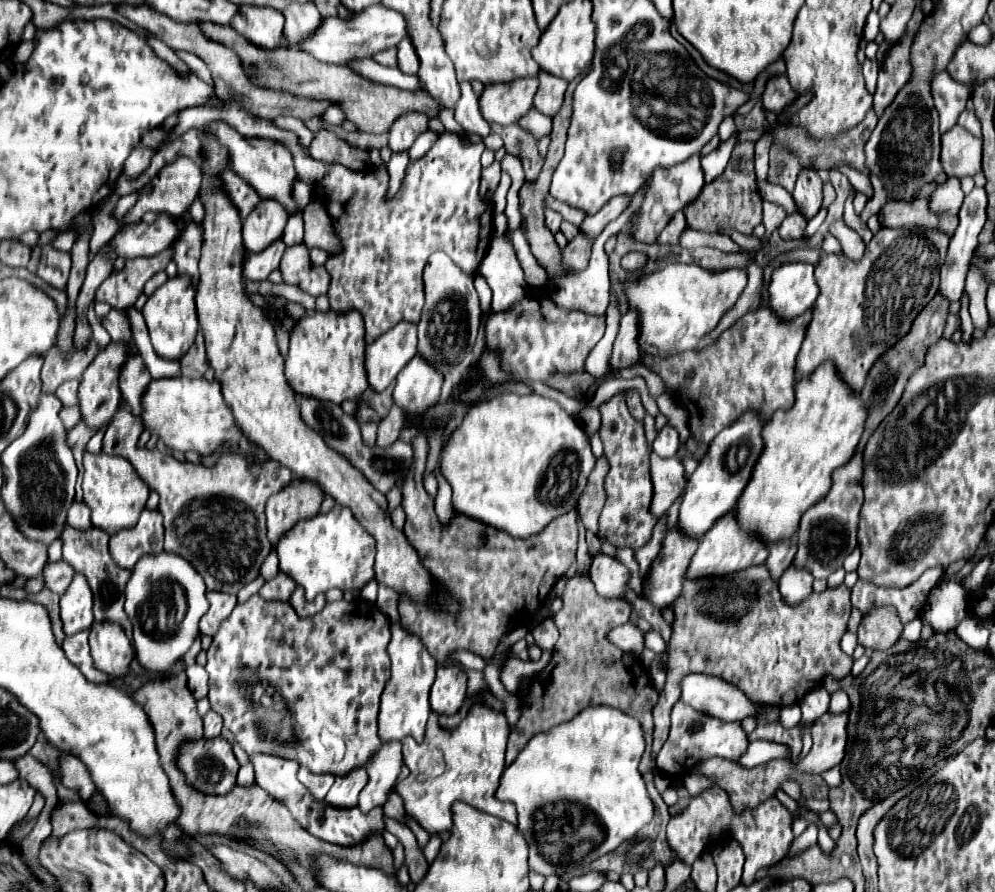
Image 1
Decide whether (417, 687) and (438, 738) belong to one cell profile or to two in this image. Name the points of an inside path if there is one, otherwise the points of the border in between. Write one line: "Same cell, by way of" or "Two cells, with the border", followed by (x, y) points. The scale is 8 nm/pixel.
Two cells, with the border (401, 742), (406, 737), (410, 736), (411, 738), (414, 738), (416, 740), (416, 743), (422, 743), (425, 737), (425, 728), (431, 712)

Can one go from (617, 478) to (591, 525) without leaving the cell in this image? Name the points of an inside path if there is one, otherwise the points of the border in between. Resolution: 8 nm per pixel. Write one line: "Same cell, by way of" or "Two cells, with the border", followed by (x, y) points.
Two cells, with the border (597, 533), (599, 531), (599, 518), (606, 500), (604, 477), (608, 474), (609, 469), (608, 462), (603, 456)

